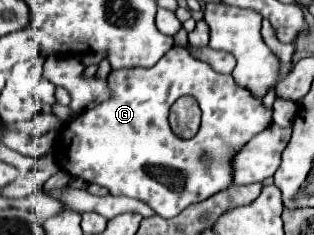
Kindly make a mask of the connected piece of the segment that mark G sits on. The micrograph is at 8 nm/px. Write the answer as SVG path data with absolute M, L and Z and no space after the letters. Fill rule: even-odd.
M172 47L154 67L146 69L122 69L112 71L108 77L108 87L112 97L92 109L82 111L72 117L58 133L58 143L54 149L60 169L66 169L72 177L82 177L88 183L98 183L106 187L112 195L124 195L140 199L150 205L156 215L172 219L180 215L188 205L204 201L232 185L232 153L246 145L256 133L264 131L272 123L272 109L266 109L262 101L256 101L244 87L232 81L232 75L216 73L208 63L196 61L186 49ZM180 95L192 95L202 109L202 125L198 133L190 139L180 139L168 125L170 105Z

